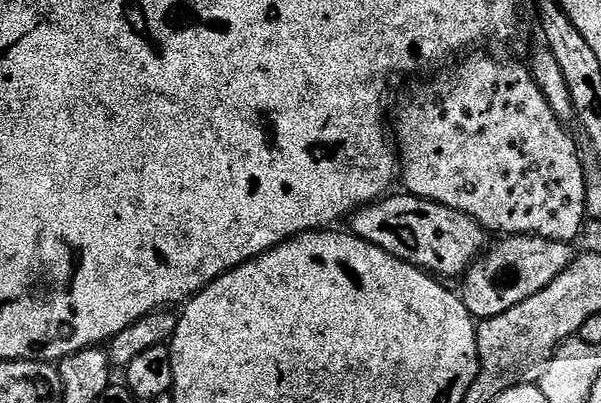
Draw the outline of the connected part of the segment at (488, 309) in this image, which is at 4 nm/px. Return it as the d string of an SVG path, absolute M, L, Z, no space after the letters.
M508 235L497 241L500 242L493 249L491 246L476 258L462 278L464 306L477 322L502 315L510 311L510 307L518 307L518 303L530 299L530 295L538 295L542 287L554 283L554 279L570 267L574 256L573 246L566 241L547 241L544 237L531 235Z

